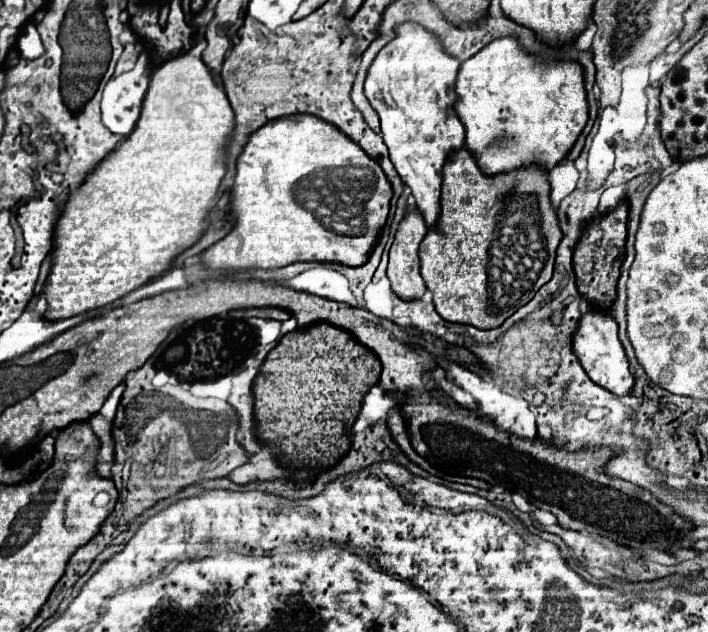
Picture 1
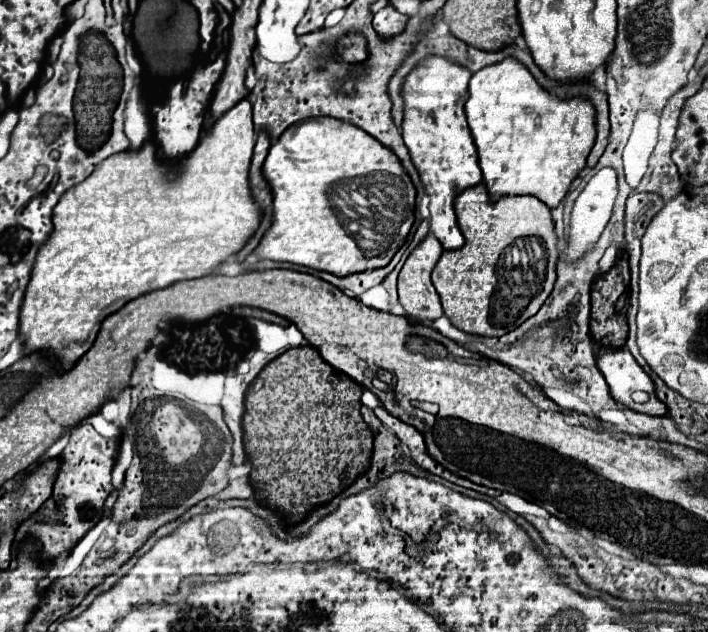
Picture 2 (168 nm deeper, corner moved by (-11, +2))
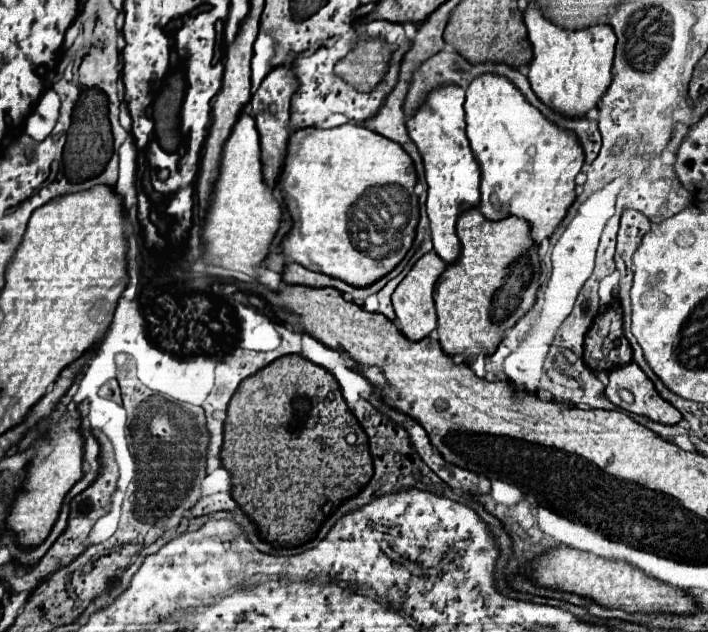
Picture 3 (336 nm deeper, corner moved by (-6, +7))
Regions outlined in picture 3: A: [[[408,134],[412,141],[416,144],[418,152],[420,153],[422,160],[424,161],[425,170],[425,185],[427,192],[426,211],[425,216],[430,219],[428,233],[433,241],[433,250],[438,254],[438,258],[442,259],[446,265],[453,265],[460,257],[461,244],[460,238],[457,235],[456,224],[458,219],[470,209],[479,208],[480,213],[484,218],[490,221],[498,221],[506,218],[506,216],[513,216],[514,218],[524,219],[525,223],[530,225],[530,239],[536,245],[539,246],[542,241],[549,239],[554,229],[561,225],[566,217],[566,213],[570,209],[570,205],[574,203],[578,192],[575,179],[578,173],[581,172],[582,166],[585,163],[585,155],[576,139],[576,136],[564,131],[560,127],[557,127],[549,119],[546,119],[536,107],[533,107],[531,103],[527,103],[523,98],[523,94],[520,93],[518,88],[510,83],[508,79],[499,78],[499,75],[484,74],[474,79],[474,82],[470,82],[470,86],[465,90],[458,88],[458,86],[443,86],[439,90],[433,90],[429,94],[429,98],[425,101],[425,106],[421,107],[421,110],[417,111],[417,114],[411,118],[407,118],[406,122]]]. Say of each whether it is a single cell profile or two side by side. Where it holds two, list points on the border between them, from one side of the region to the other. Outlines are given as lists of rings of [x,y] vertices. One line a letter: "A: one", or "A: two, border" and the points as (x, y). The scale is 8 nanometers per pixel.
A: two, border (465, 90), (463, 108), (466, 126), (464, 130), (480, 171), (479, 207)

